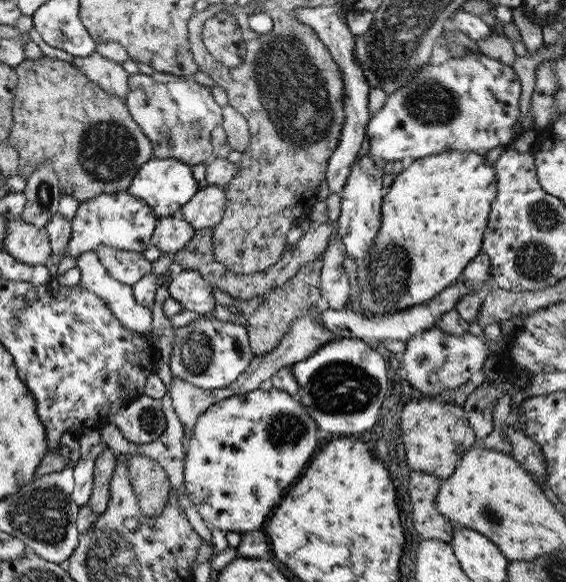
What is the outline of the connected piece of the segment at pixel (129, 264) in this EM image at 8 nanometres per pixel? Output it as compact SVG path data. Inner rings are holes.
M99 246L95 253L105 273L122 285L133 286L141 277L150 274L151 264L141 252L125 252Z

